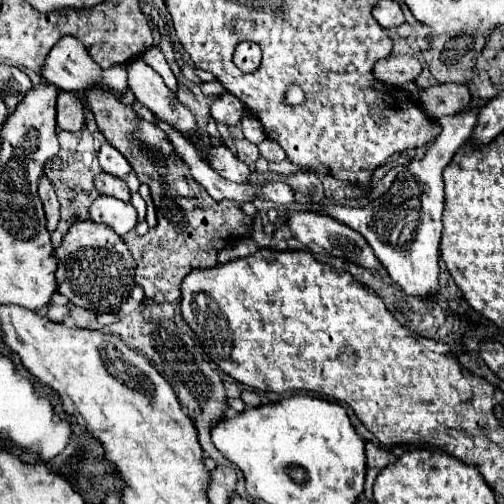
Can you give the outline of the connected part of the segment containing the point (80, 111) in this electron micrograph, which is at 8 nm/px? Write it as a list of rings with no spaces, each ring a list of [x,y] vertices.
[[[59,92],[57,96],[57,128],[67,132],[81,130],[85,120],[83,102],[71,92]]]

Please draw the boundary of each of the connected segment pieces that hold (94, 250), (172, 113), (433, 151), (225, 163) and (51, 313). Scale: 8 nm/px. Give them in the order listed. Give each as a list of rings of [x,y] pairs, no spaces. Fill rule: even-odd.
[[[93,220],[75,222],[55,250],[55,258],[57,290],[65,294],[71,304],[93,310],[95,314],[119,312],[135,286],[135,262],[129,248],[109,226],[95,224]]]
[[[141,58],[127,66],[127,82],[135,100],[147,106],[153,114],[159,114],[173,128],[189,136],[195,130],[195,120],[191,112],[181,106],[181,102],[167,90],[163,78]]]
[[[481,106],[469,108],[455,116],[445,116],[439,120],[441,134],[435,138],[421,158],[421,162],[411,162],[405,170],[399,172],[393,186],[381,200],[373,200],[363,208],[347,206],[319,206],[327,210],[329,216],[357,230],[367,244],[373,248],[377,260],[389,272],[391,280],[401,288],[403,294],[431,302],[439,290],[439,244],[441,244],[441,212],[443,212],[443,180],[441,172],[457,152],[457,148],[469,140],[473,128],[477,126]]]
[[[225,146],[211,148],[209,164],[211,164],[211,168],[213,168],[217,174],[221,174],[223,178],[227,178],[227,180],[231,180],[231,182],[239,182],[239,184],[249,182],[249,176],[251,176],[249,166],[243,164],[243,162],[239,162]]]
[[[50,305],[47,308],[46,317],[53,322],[61,322],[69,313],[69,307],[65,305]]]

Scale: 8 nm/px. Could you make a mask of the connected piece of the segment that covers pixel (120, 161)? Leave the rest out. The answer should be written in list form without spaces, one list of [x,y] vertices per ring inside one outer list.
[[[103,144],[101,146],[101,150],[99,150],[99,164],[101,164],[103,172],[107,172],[111,176],[117,176],[117,178],[125,178],[131,172],[129,162],[111,144]]]

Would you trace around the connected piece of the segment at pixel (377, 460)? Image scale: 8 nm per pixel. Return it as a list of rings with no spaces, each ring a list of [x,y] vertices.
[[[367,442],[365,448],[367,448],[367,484],[365,484],[365,496],[371,500],[373,482],[375,482],[377,474],[379,474],[385,466],[393,464],[397,458],[395,458],[389,450],[379,448],[379,446],[371,444],[371,442]]]

